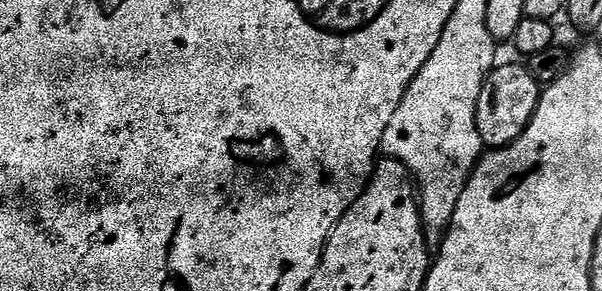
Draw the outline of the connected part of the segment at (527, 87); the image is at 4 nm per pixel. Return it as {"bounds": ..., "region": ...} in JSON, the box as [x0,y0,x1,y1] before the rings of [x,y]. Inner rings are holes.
{"bounds":[476,65,541,148],"region":[[[497,65],[484,82],[482,96],[478,96],[476,109],[476,127],[485,147],[503,148],[511,144],[530,124],[540,103],[541,93],[541,83],[536,81],[527,65]]]}

